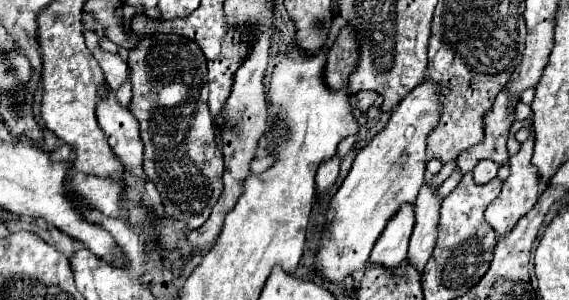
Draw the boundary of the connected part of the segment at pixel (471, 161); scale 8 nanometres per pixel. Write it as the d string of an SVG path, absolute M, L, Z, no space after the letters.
M501 89L501 93L495 99L493 109L487 113L483 143L461 153L457 157L455 169L465 175L483 159L491 159L497 165L505 165L509 161L507 137L509 137L509 129L511 129L513 121L515 121L515 113L509 111L509 95L505 93L505 89Z

